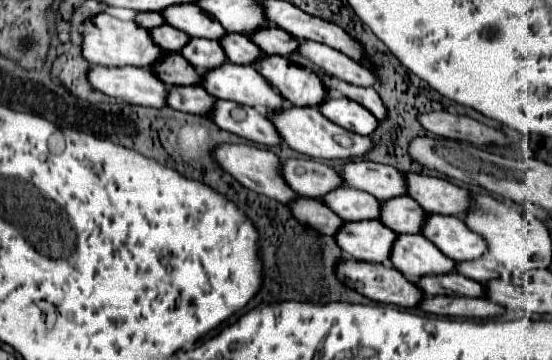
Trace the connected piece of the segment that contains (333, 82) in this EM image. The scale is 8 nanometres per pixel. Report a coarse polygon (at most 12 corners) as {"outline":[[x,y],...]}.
{"outline":[[322,76],[330,90],[338,88],[368,108],[378,120],[388,116],[374,88],[358,88],[332,76]]}

